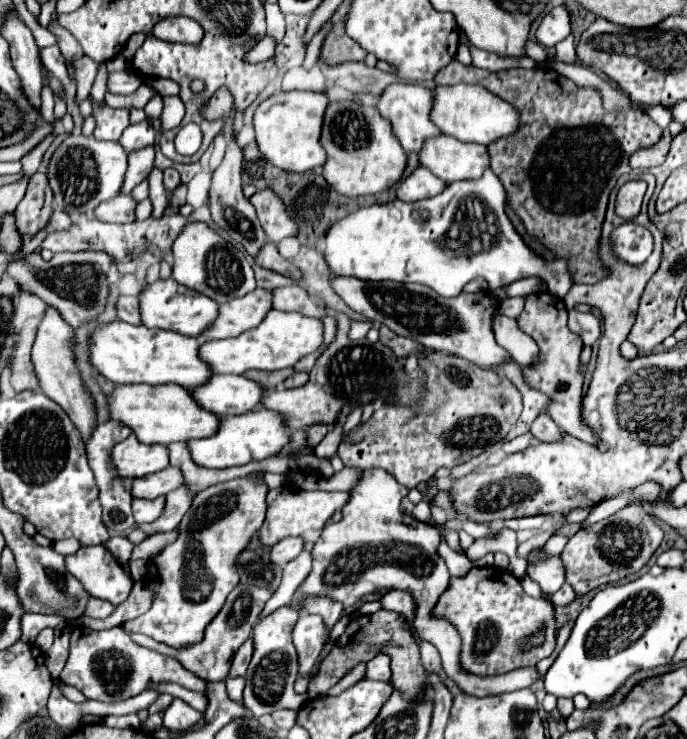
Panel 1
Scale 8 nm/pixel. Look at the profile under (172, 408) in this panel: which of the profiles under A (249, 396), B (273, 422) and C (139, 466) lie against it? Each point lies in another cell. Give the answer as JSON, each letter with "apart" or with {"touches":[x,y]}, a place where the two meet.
{"A":{"touches":[200,406]},"B":{"touches":[209,435]},"C":{"touches":[145,443]}}

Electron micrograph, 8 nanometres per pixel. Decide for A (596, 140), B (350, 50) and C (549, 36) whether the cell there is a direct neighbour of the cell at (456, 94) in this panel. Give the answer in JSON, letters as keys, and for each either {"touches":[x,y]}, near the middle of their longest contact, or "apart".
{"A":{"touches":[494,95]},"B":"apart","C":"apart"}

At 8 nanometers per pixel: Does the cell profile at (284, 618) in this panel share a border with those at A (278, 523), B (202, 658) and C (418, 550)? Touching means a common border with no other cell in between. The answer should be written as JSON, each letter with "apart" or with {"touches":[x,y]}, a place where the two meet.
{"A":"apart","B":{"touches":[254,626]},"C":{"touches":[295,608]}}

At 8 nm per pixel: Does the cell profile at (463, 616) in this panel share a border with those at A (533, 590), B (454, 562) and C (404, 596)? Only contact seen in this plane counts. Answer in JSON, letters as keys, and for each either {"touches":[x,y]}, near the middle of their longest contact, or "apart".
{"A":{"touches":[527,593]},"B":{"touches":[463,575]},"C":"apart"}

